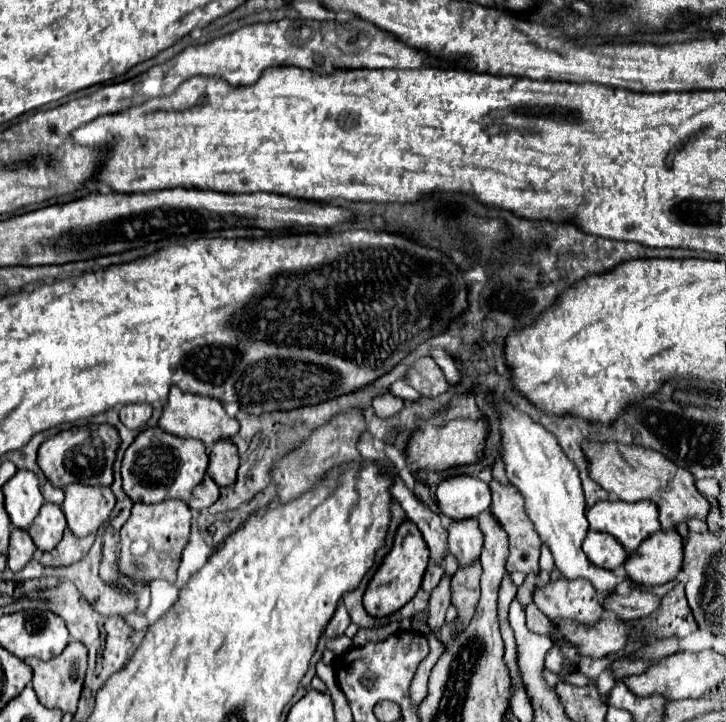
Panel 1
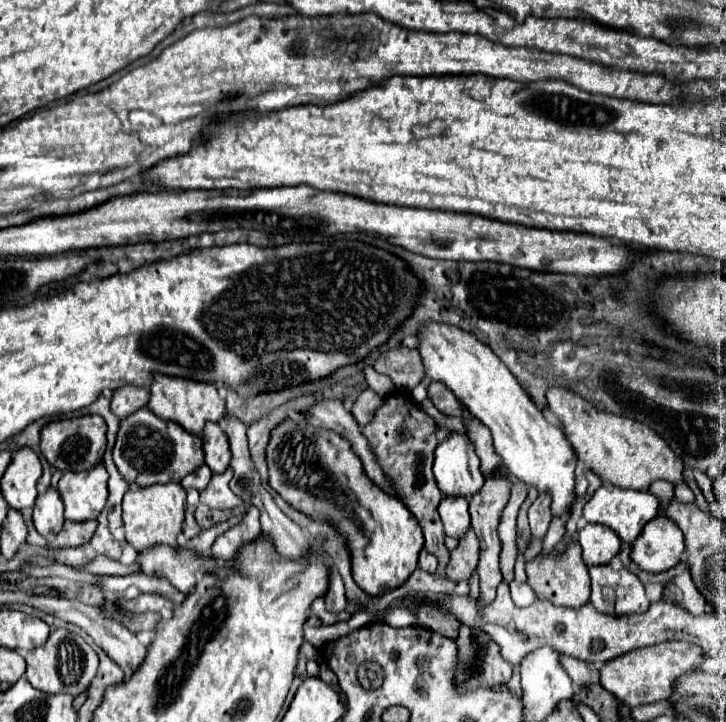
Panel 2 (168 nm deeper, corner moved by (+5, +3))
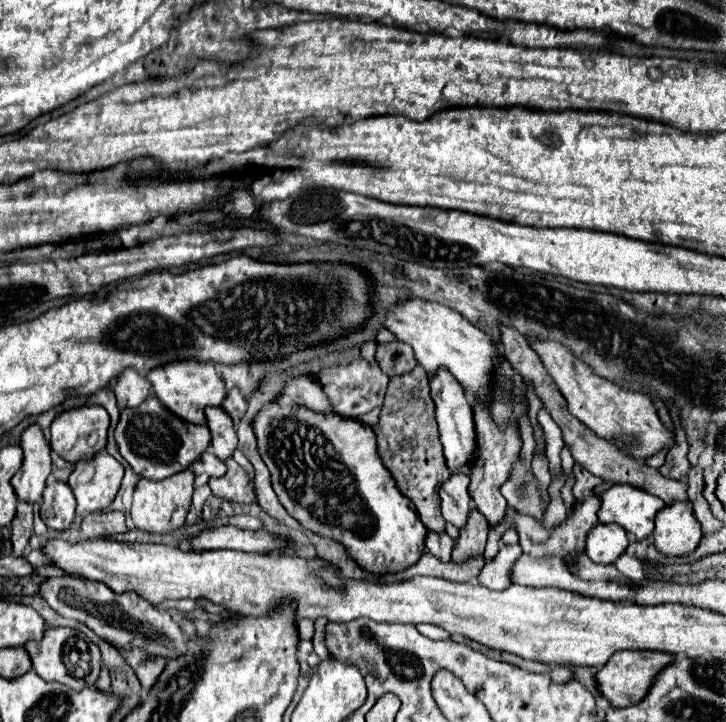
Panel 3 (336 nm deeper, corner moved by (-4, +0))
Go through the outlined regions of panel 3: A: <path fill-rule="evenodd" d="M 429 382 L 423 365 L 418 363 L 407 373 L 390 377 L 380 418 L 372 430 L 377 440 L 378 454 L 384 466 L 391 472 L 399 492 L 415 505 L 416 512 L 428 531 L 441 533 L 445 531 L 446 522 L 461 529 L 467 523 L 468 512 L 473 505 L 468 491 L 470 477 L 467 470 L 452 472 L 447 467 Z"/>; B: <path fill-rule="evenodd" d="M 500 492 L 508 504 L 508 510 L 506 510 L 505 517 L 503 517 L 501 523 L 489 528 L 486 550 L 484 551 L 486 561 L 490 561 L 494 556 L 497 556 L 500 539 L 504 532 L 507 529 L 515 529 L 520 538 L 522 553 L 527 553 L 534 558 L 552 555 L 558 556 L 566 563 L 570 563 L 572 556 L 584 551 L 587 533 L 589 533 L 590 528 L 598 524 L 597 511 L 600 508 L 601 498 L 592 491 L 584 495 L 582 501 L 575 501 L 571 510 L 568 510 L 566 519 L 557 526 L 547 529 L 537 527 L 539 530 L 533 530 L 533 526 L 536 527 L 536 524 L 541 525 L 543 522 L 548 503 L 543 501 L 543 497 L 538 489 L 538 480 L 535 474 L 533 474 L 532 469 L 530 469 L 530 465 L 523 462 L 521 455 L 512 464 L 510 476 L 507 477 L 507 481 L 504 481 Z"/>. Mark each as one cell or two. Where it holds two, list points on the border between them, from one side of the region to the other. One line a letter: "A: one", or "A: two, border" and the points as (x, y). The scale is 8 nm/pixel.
A: two, border (452, 472), (438, 487), (437, 491), (441, 514), (446, 521)
B: two, border (508, 509), (511, 508), (515, 512), (518, 511), (528, 515), (535, 524)

